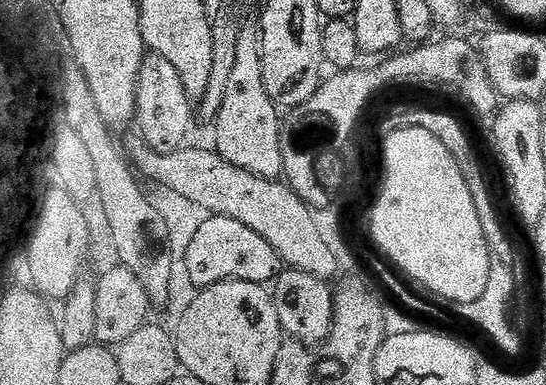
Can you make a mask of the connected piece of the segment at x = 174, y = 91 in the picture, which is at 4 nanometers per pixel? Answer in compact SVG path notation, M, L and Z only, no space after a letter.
M150 53L142 60L140 79L138 80L138 111L136 125L142 128L142 137L149 148L158 153L171 153L183 148L194 129L196 122L196 105L184 91L184 83L180 83L180 75L176 75L176 67L168 63L159 53Z

